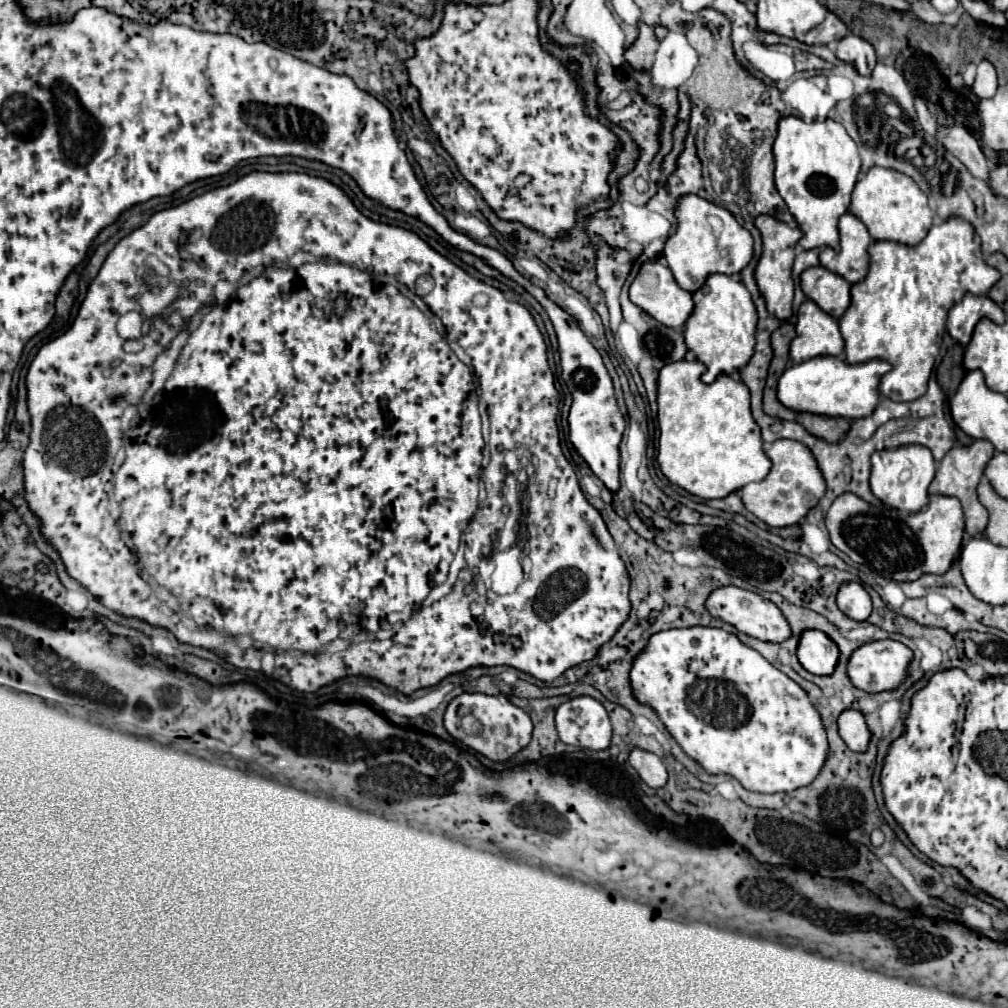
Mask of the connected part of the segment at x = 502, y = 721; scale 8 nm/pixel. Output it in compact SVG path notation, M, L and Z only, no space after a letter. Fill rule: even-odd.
M462 693L462 695L454 697L450 701L450 705L446 707L444 725L446 725L446 731L454 739L462 741L470 749L474 749L474 751L482 753L484 757L488 757L490 761L498 761L498 763L508 761L512 755L522 751L530 743L530 737L532 737L532 721L520 707L512 705L510 701L502 701L498 697L490 697L490 695L484 695L484 693ZM468 711L474 713L484 725L484 731L478 737L468 737L460 729L460 717Z

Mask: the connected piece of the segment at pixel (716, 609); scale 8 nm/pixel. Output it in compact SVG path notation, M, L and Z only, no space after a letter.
M732 585L718 587L708 595L706 609L712 617L722 619L722 621L734 625L738 631L742 631L750 637L756 637L760 641L784 641L786 637L790 637L790 627L788 627L784 615L780 613L780 609L772 601L760 597L758 593L746 591L746 589L738 589Z

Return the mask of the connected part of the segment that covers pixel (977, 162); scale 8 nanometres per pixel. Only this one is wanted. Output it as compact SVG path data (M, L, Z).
M960 125L948 127L944 133L936 135L936 139L948 153L958 157L966 165L966 169L970 169L970 173L974 177L988 179L990 165L988 165L986 157L982 155L978 141L964 127L960 127Z

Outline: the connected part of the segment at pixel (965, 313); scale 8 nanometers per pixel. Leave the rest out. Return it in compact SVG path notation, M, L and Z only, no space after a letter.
M968 293L960 303L956 303L948 311L946 327L948 327L950 337L954 341L962 343L962 345L968 345L968 341L972 337L972 331L974 331L974 325L984 317L988 317L996 325L1002 325L1006 321L1006 315L1004 315L1002 307L996 305L992 299Z

